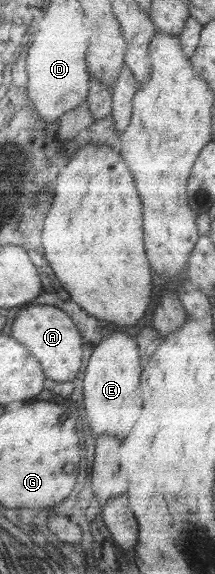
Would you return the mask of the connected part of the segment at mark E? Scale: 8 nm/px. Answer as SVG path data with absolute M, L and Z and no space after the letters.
M119 330L119 332L107 333L107 336L101 337L101 341L91 345L86 350L85 369L82 376L85 424L89 424L93 436L97 436L97 434L113 434L113 436L123 440L137 420L142 406L139 377L143 360L139 357L136 340Z

